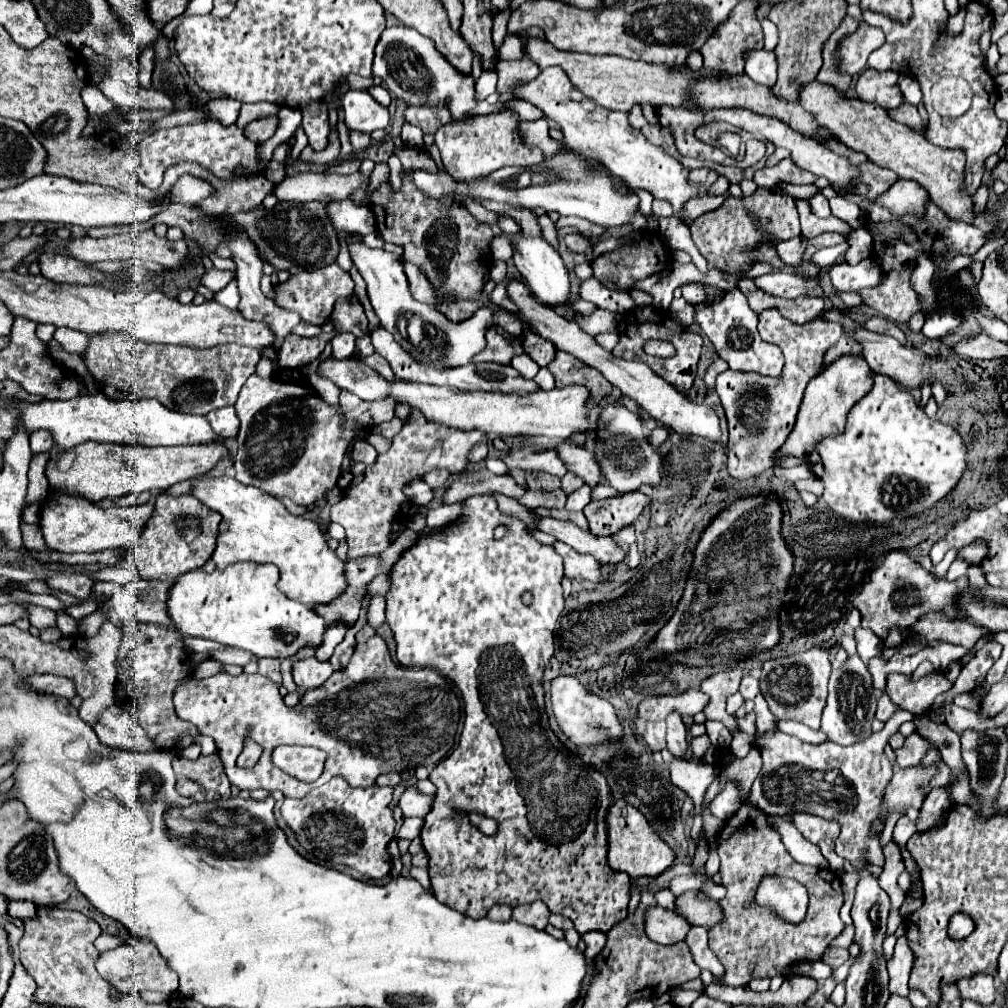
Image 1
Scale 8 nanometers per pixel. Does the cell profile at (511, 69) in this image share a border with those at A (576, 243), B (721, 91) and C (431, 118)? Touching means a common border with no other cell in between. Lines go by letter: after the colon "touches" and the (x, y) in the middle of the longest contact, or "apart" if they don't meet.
A: apart
B: touches (533, 61)
C: apart

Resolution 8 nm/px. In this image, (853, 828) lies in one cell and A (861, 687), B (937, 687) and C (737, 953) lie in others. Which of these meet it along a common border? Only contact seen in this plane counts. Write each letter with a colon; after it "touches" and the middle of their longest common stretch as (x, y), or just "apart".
A: touches (848, 745)
B: touches (906, 710)
C: touches (753, 782)

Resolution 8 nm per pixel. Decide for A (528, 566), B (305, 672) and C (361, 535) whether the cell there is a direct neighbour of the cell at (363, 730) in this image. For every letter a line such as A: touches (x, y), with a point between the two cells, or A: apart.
A: touches (428, 668)
B: touches (321, 684)
C: apart

